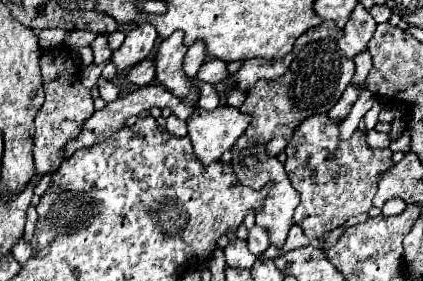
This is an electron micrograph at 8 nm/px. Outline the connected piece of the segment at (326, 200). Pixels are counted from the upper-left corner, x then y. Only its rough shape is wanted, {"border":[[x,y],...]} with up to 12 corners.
{"border":[[307,117],[285,171],[293,221],[323,239],[367,213],[391,149]]}

